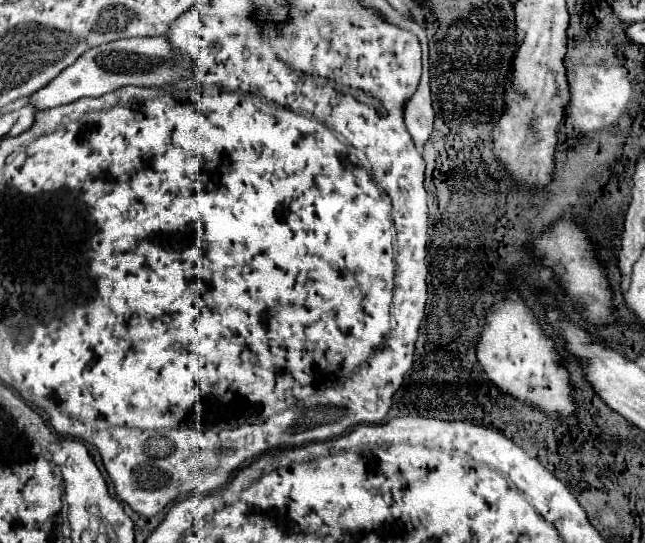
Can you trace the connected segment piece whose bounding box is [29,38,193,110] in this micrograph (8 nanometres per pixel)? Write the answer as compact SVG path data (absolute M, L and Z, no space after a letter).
M125 38L87 50L81 58L77 58L75 64L65 68L45 88L35 92L29 102L37 110L47 110L85 96L99 98L123 86L163 88L179 80L189 80L189 76L193 76L193 60L189 60L189 56L181 56L173 46L169 46L167 38Z

